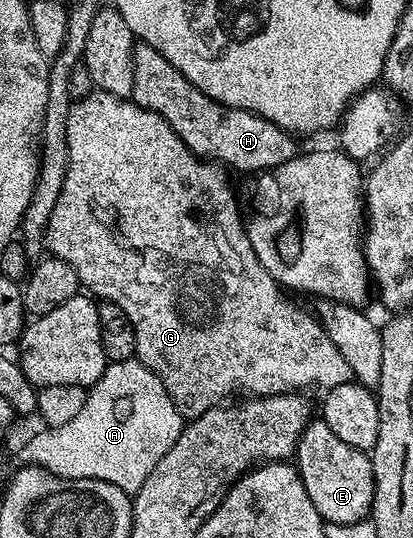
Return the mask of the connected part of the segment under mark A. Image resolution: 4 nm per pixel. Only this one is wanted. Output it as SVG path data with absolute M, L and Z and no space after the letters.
M111 361L107 364L100 379L89 386L84 407L64 427L42 427L39 433L22 449L23 462L38 465L49 465L55 472L61 473L65 480L96 479L97 481L113 481L131 495L138 493L148 479L152 467L164 459L168 447L176 443L182 434L184 418L174 401L174 397L164 387L164 383L142 361Z

